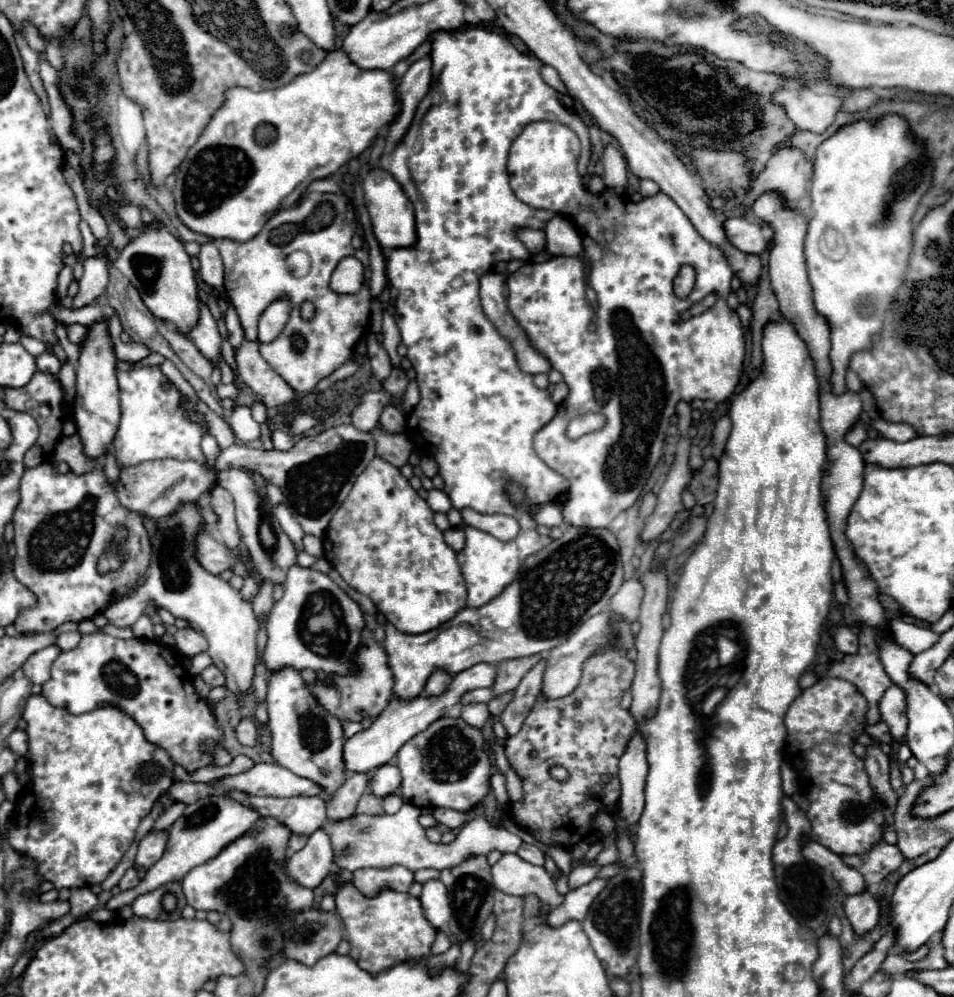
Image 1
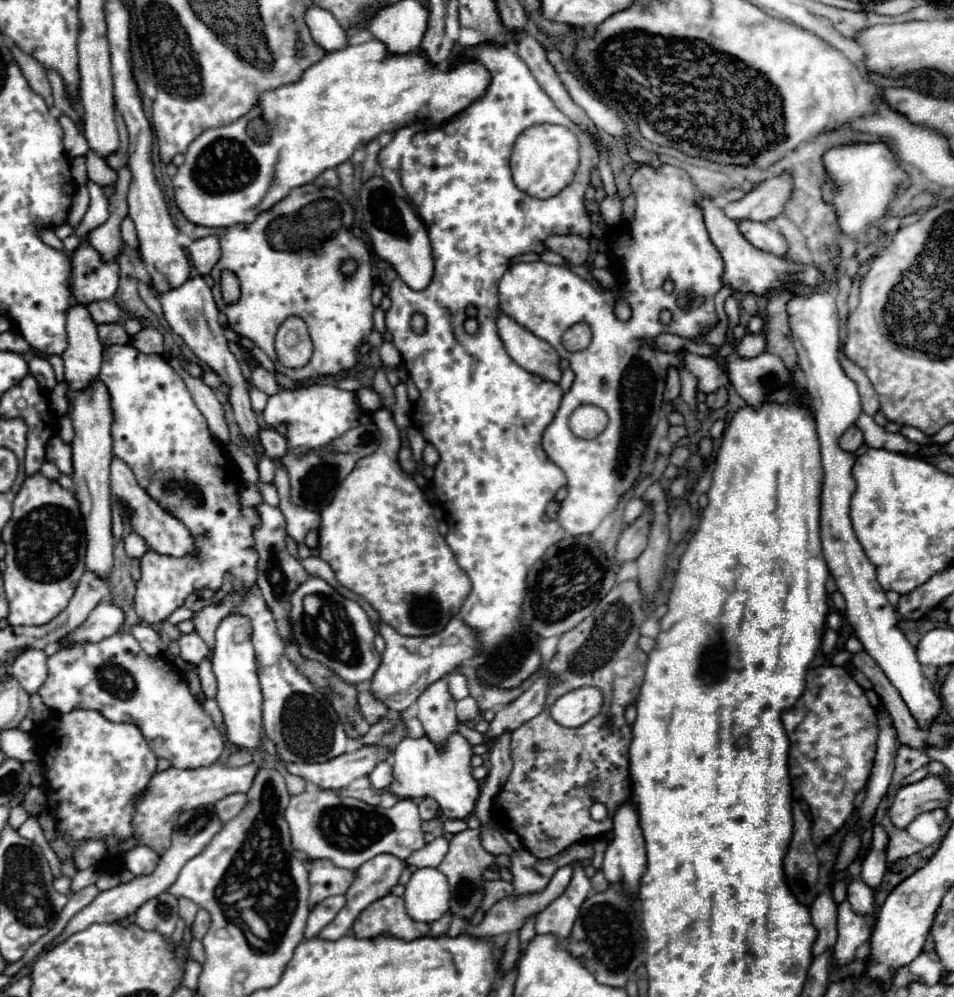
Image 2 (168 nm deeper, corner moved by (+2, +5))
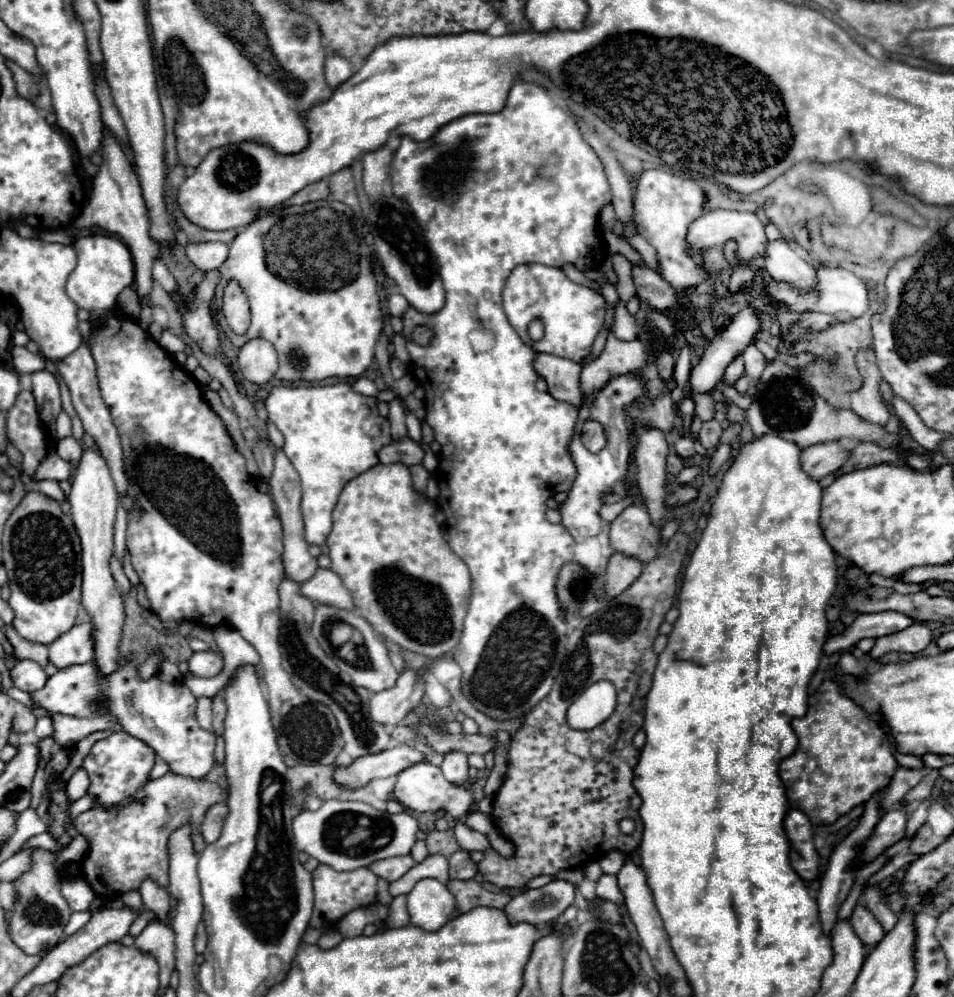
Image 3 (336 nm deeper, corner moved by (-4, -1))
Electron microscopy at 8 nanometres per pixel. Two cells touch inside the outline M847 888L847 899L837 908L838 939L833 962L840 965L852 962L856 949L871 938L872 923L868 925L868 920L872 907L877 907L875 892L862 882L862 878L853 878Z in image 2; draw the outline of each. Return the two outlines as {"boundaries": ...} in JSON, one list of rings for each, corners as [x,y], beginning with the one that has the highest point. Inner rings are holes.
{"boundaries":[[[[853,878],[847,886],[847,901],[854,908],[856,913],[861,913],[864,916],[870,917],[872,907],[877,907],[875,892],[870,886],[862,882],[862,878]]],[[[845,899],[837,908],[838,939],[834,946],[833,962],[844,965],[852,962],[856,949],[871,938],[872,923],[869,917],[856,913]]]]}

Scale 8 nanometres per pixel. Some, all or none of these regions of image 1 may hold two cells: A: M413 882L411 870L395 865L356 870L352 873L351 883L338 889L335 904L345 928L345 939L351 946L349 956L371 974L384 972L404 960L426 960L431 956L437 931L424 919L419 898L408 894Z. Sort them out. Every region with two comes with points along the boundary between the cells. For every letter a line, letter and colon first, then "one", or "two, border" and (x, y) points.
A: two, border (351, 883), (366, 898), (372, 898), (382, 890), (404, 891), (407, 893)

